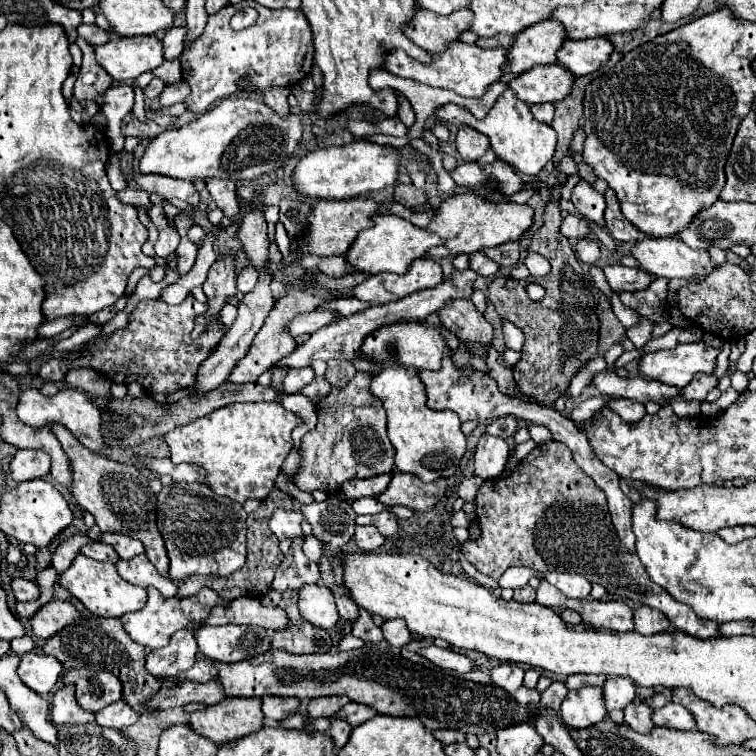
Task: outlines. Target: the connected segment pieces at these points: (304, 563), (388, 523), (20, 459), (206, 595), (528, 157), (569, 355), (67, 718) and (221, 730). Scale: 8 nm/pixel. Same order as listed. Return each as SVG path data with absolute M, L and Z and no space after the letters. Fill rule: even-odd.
M305 536L293 538L291 550L285 556L283 564L277 568L275 580L271 582L271 590L277 592L285 592L285 590L299 590L305 584L315 584L321 574L319 574L319 566L315 562L311 562L305 554L303 554L303 540Z
M381 512L381 514L375 514L375 516L357 516L355 518L355 524L373 524L377 526L377 530L387 538L387 536L397 536L399 532L399 524L397 524L397 518L391 514L391 512Z
M17 450L11 460L11 476L17 484L49 476L51 458L43 450Z
M149 588L147 594L149 594L149 600L147 600L145 608L139 612L129 612L129 614L121 616L121 622L127 630L127 634L137 644L143 644L149 648L163 648L175 630L183 630L187 626L201 628L213 606L229 606L231 604L231 602L217 598L217 592L209 590L209 588L201 588L199 594L195 594L193 598L175 598L175 596L161 598L161 594L157 594L157 590L153 590L153 588Z
M509 90L509 108L491 108L489 114L481 120L477 120L467 108L455 106L455 104L443 104L435 110L435 118L445 124L457 124L457 126L471 126L473 130L485 134L491 140L491 148L495 150L499 160L505 160L507 164L515 166L519 172L535 176L555 154L557 144L557 132L543 122L537 122L529 110L529 106L515 96L513 90Z
M553 186L551 190L553 198L547 204L545 210L545 224L543 228L533 236L529 250L531 252L539 252L543 254L549 264L551 264L551 272L545 278L525 278L525 280L513 280L511 276L499 276L493 280L493 284L489 284L489 300L495 306L497 314L501 318L511 320L517 328L523 330L525 334L525 342L523 342L523 358L513 366L515 372L515 382L519 384L519 390L525 392L527 396L537 398L537 402L541 404L549 404L557 400L557 392L565 394L565 390L569 388L569 380L575 376L575 372L585 366L587 360L597 356L597 340L599 340L599 322L597 322L597 302L599 302L599 290L591 284L589 276L583 272L581 262L577 260L577 256L573 254L569 240L565 236L561 236L559 226L561 226L561 210L557 206L557 200L561 198L561 186ZM537 282L539 286L545 288L545 296L539 302L533 302L527 296L527 284Z
M61 686L51 698L51 722L61 724L89 724L95 722L95 714L83 710L75 700L73 686Z
M225 698L193 714L191 726L215 744L227 744L263 728L259 698Z

